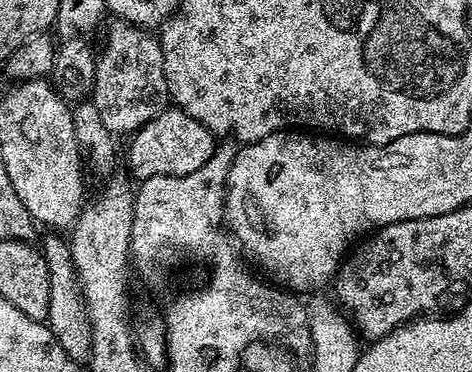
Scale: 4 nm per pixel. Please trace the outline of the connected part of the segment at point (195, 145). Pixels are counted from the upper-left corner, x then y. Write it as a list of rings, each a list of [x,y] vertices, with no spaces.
[[[177,108],[160,111],[155,118],[148,120],[148,124],[134,131],[129,142],[126,162],[138,180],[152,176],[188,176],[188,172],[204,168],[216,149],[216,135],[204,128],[200,120]]]

